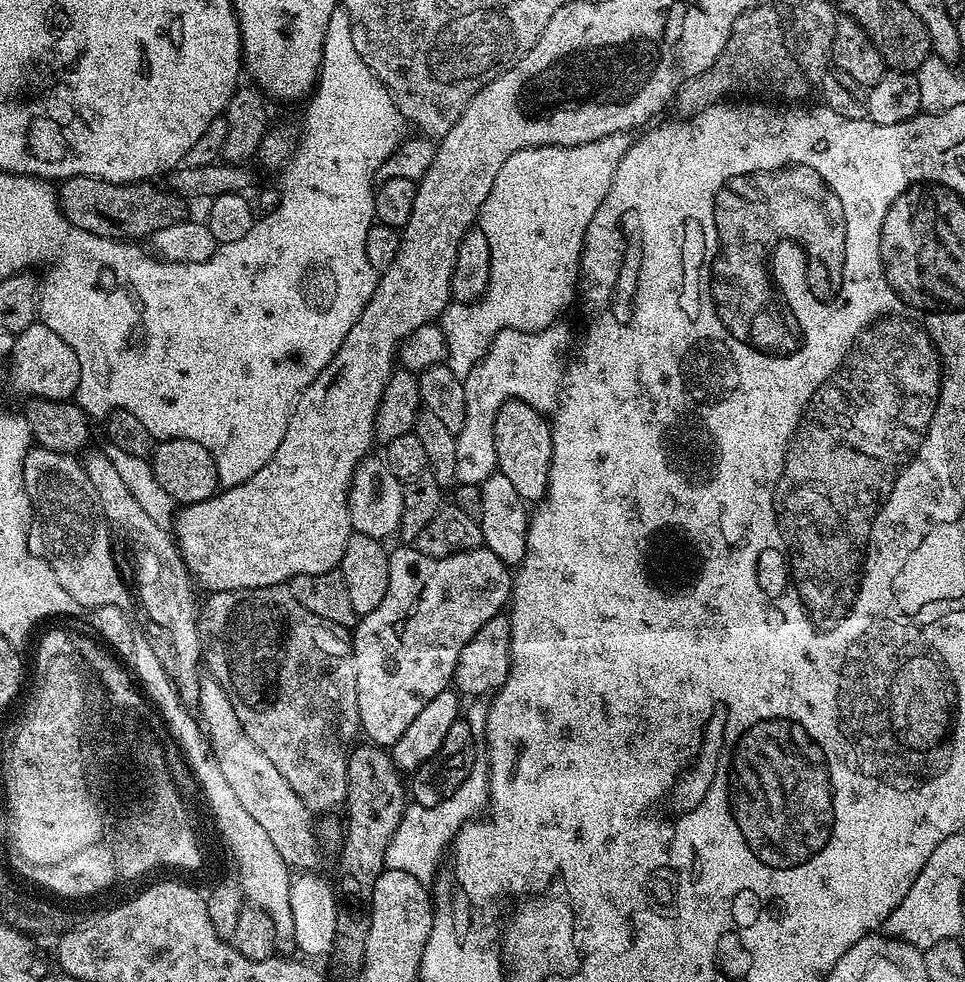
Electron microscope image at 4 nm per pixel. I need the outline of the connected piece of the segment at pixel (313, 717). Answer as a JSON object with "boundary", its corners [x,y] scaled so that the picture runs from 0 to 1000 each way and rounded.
{"boundary":[[[293,595],[284,597],[272,597],[270,599],[252,599],[251,601],[238,601],[237,603],[221,603],[215,608],[217,611],[206,616],[205,634],[207,637],[207,659],[209,661],[209,672],[213,677],[215,687],[222,689],[228,696],[230,703],[238,711],[242,719],[242,727],[247,729],[247,735],[255,743],[259,756],[284,776],[284,781],[292,792],[301,798],[305,809],[313,813],[319,826],[324,829],[340,827],[358,818],[361,814],[361,767],[374,744],[373,728],[371,727],[371,695],[369,693],[369,675],[365,665],[366,645],[362,641],[350,637],[346,633],[338,633],[338,629],[330,629],[330,625],[321,625],[305,605]]]}

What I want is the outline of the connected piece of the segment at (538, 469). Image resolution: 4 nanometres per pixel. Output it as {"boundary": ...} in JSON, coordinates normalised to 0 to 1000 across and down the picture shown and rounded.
{"boundary":[[[525,407],[512,430],[512,458],[516,480],[533,494],[545,511],[559,511],[568,501],[572,473],[571,431],[544,407]]]}

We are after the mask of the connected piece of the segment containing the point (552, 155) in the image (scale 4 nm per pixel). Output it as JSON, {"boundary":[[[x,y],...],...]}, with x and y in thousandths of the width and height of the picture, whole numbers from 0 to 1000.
{"boundary":[[[644,136],[641,138],[629,138],[610,147],[601,147],[598,151],[546,151],[545,153],[537,153],[533,157],[528,157],[528,161],[524,161],[524,169],[520,169],[520,173],[516,173],[516,181],[512,181],[512,189],[508,193],[504,206],[497,211],[495,221],[495,231],[499,234],[499,238],[504,238],[504,246],[508,246],[508,287],[506,288],[506,294],[502,297],[501,305],[495,305],[492,310],[465,309],[460,316],[459,322],[454,327],[456,335],[460,337],[464,345],[464,366],[462,370],[466,377],[470,377],[470,381],[475,381],[478,385],[485,383],[487,377],[491,377],[494,369],[505,360],[510,345],[518,339],[519,334],[532,334],[542,338],[558,338],[561,334],[569,334],[569,332],[581,325],[580,317],[592,308],[593,300],[596,297],[598,300],[599,297],[598,289],[603,281],[601,258],[605,255],[607,234],[611,230],[620,210],[624,210],[624,206],[636,185],[640,165],[645,165],[645,159],[649,157],[652,146],[652,140]]]}

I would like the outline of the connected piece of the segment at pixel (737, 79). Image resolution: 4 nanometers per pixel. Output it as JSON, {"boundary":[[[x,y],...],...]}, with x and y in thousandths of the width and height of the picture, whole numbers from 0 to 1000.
{"boundary":[[[784,6],[779,9],[777,13],[777,19],[779,19],[779,41],[766,41],[766,39],[760,39],[758,41],[754,41],[752,43],[752,47],[748,51],[748,55],[740,62],[736,68],[734,68],[733,71],[731,71],[730,74],[726,75],[726,77],[719,78],[715,84],[711,84],[706,88],[703,93],[701,93],[701,97],[698,99],[698,110],[702,110],[702,115],[708,116],[710,119],[716,120],[721,117],[722,114],[726,114],[730,110],[734,110],[737,108],[737,106],[745,106],[747,103],[749,103],[751,100],[763,100],[766,98],[763,98],[766,96],[766,94],[776,94],[776,99],[779,100],[800,100],[796,98],[805,98],[805,103],[808,104],[829,104],[832,102],[829,102],[832,100],[833,97],[837,94],[837,89],[839,89],[839,82],[836,80],[836,78],[833,77],[833,72],[829,69],[828,63],[825,61],[825,58],[821,56],[818,46],[815,44],[815,29],[812,25],[812,29],[810,25],[808,25],[808,16],[806,13],[803,12],[800,8],[791,8],[791,6]]]}

